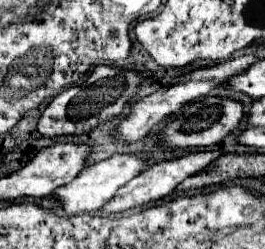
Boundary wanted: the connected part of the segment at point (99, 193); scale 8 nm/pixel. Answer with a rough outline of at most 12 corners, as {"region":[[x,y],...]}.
{"region":[[136,154],[86,166],[52,192],[68,216],[98,212],[146,170]]}

